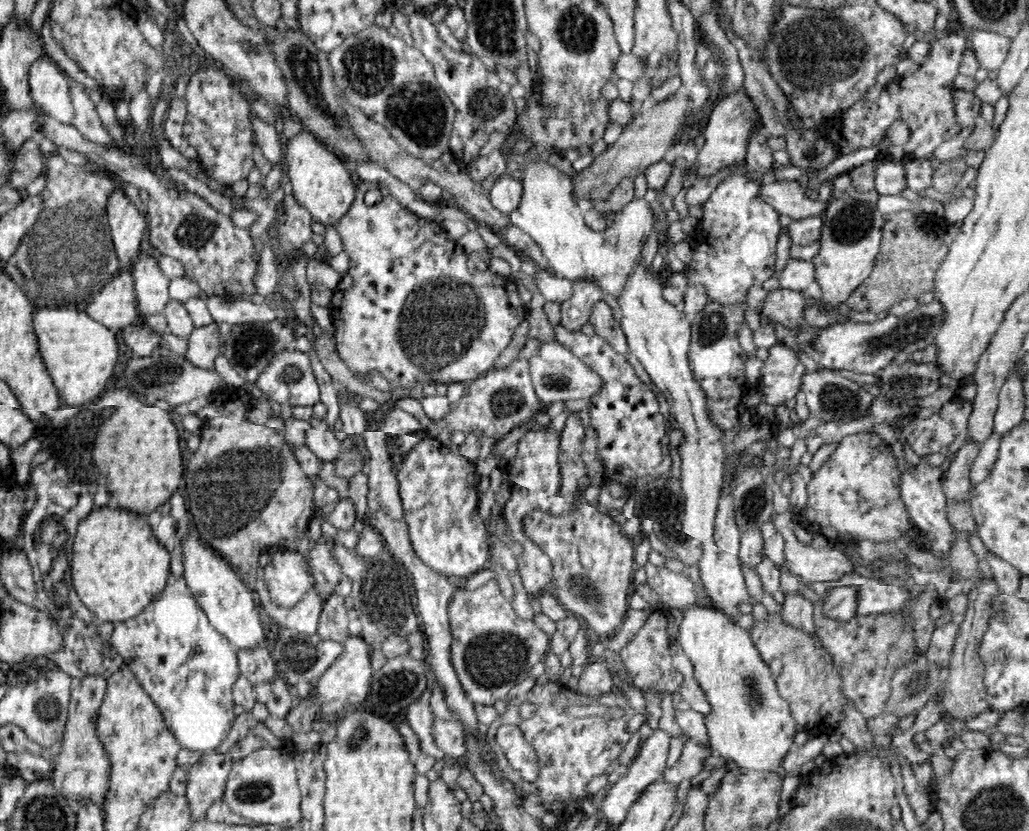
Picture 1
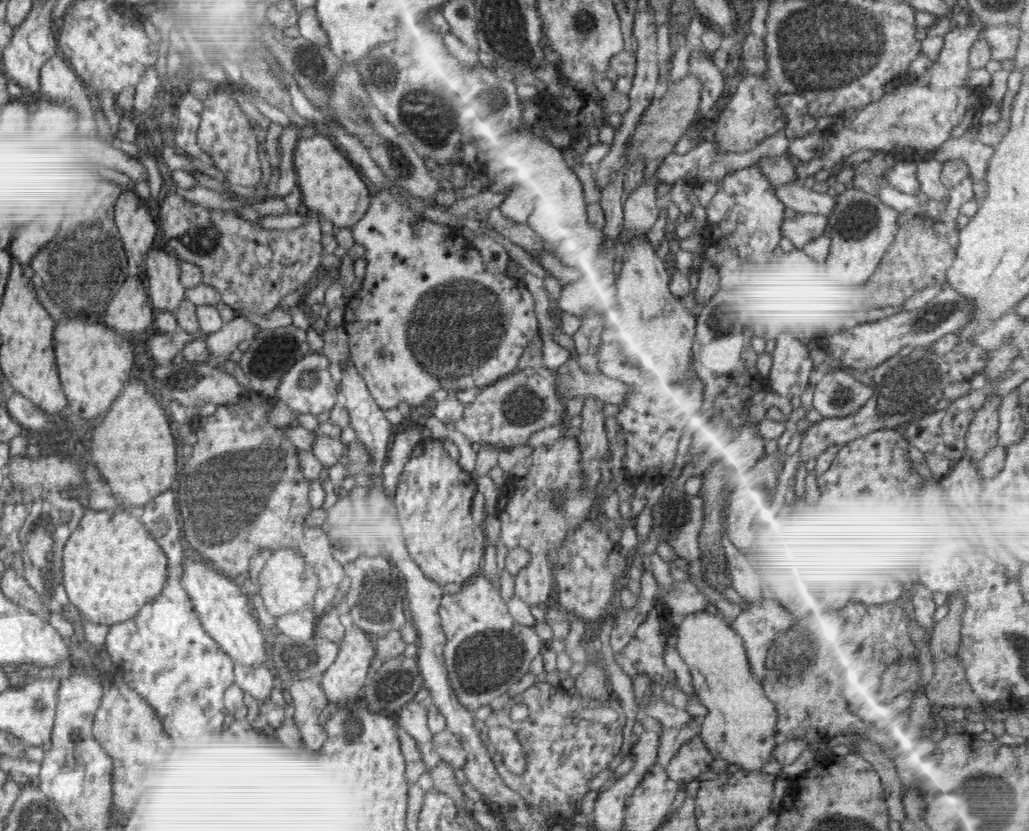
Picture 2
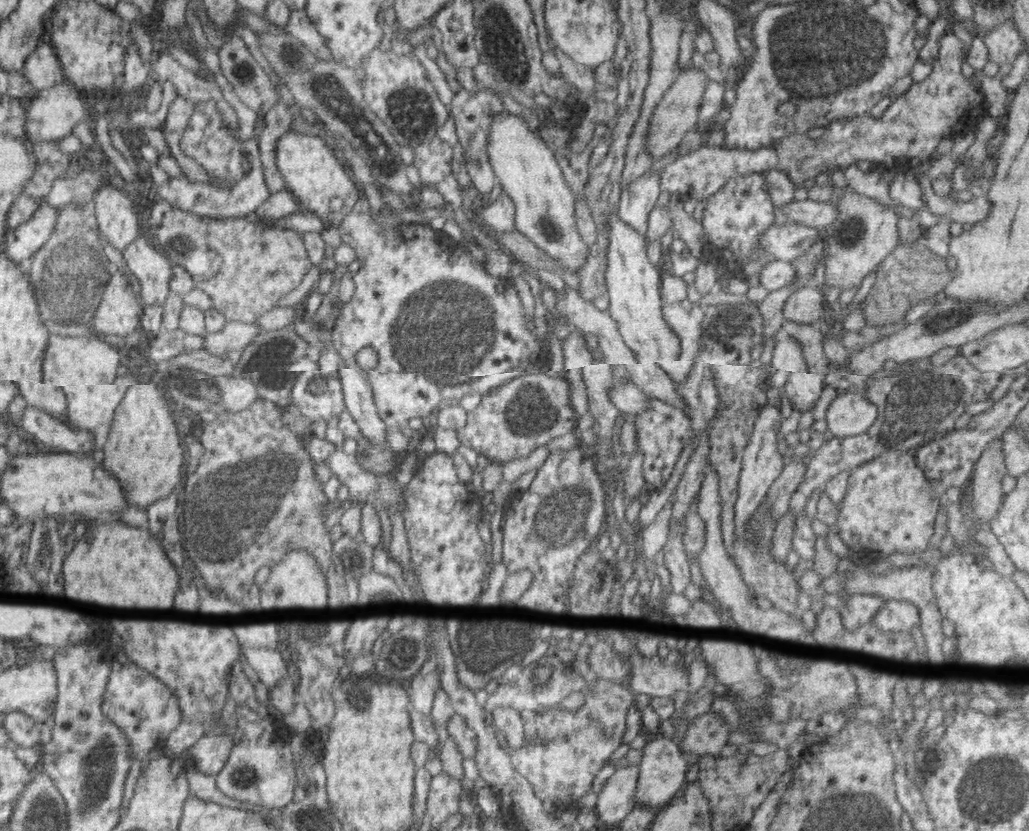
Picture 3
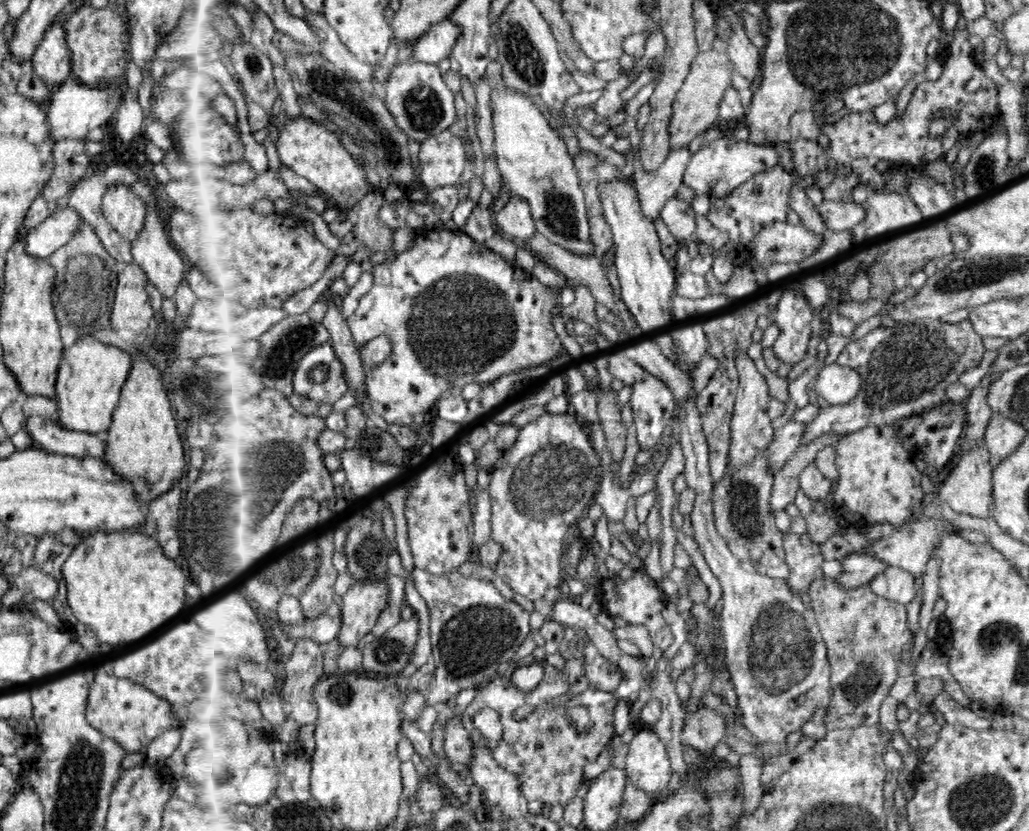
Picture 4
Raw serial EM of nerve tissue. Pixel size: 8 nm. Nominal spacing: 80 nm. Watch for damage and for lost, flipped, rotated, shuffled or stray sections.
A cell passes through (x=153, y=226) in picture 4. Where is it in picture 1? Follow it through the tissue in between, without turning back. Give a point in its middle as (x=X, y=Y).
(x=153, y=288)

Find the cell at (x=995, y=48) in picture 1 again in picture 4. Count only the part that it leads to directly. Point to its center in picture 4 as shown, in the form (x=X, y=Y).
(x=1024, y=31)

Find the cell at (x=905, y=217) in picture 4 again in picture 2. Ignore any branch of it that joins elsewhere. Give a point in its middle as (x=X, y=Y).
(x=861, y=228)

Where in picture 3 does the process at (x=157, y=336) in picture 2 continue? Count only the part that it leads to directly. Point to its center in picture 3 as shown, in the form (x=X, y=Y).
(x=168, y=345)

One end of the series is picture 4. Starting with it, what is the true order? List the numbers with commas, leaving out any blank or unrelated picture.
4, 3, 2, 1

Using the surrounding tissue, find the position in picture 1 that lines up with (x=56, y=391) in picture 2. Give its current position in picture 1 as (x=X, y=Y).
(x=42, y=384)

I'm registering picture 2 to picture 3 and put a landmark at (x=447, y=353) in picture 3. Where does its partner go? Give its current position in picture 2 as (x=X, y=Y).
(x=461, y=346)

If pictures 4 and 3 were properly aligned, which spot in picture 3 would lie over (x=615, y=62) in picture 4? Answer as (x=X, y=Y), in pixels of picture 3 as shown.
(x=602, y=65)

